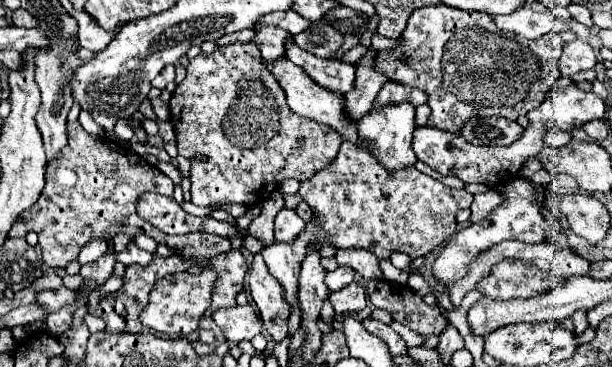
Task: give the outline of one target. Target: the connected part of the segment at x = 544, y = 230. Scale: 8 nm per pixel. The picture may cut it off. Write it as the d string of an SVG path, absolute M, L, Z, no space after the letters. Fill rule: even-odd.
M516 177L510 183L504 185L504 203L498 205L488 217L484 217L480 223L472 223L466 229L454 233L450 241L442 247L440 255L436 257L432 265L432 277L442 283L444 287L454 285L468 273L468 265L486 249L502 243L502 241L522 241L522 243L546 243L552 235L552 221L548 221L542 213L542 207L536 199L536 189L530 181Z

